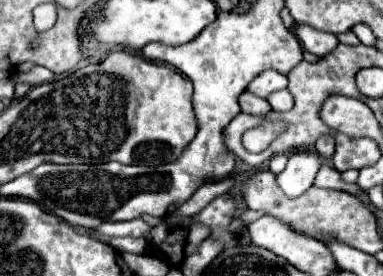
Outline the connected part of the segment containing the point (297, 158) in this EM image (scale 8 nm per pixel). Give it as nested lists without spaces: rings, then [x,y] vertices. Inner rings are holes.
[[[296,152],[290,156],[284,172],[276,176],[276,184],[288,198],[298,198],[312,186],[320,166],[322,166],[322,158],[318,154]]]

